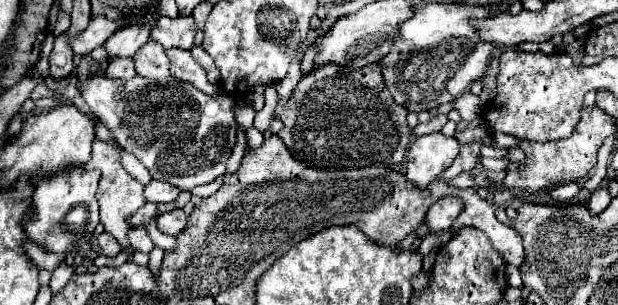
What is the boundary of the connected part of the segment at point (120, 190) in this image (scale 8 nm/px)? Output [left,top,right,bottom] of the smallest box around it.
[83,140,145,248]

